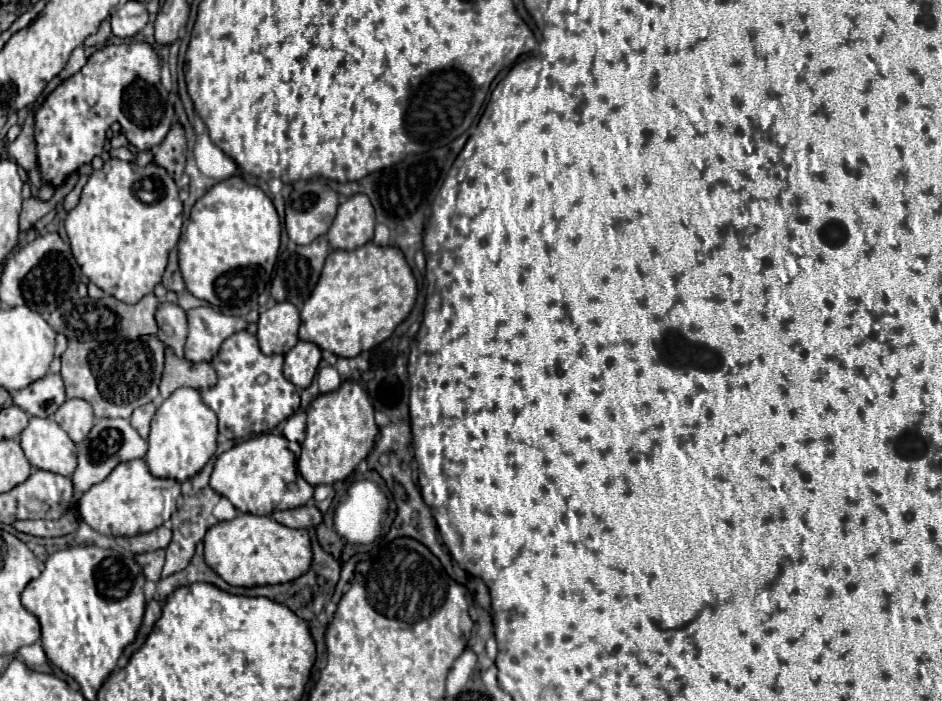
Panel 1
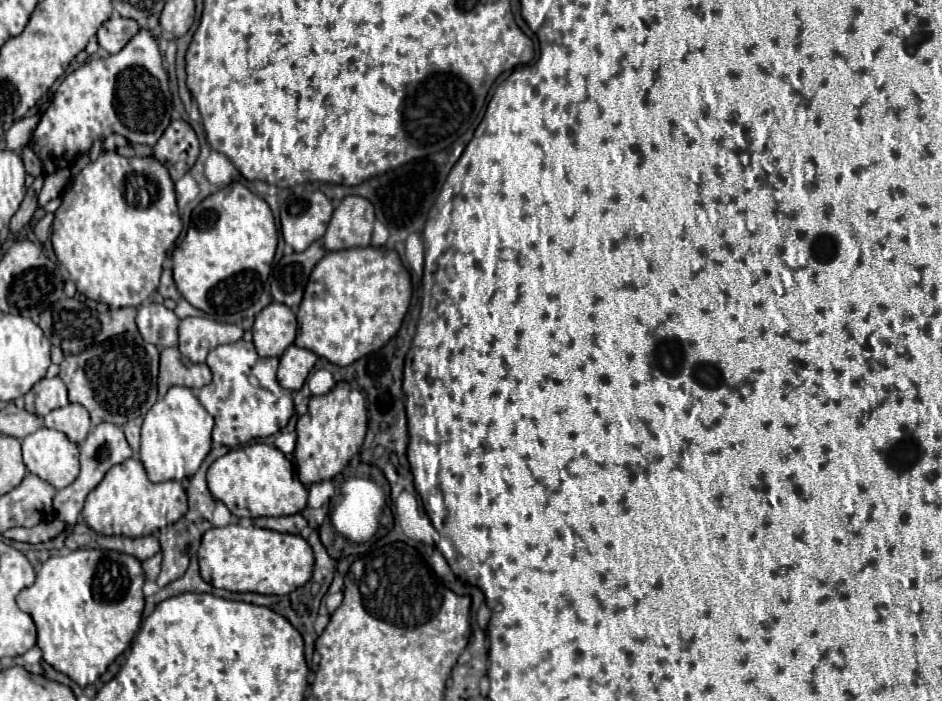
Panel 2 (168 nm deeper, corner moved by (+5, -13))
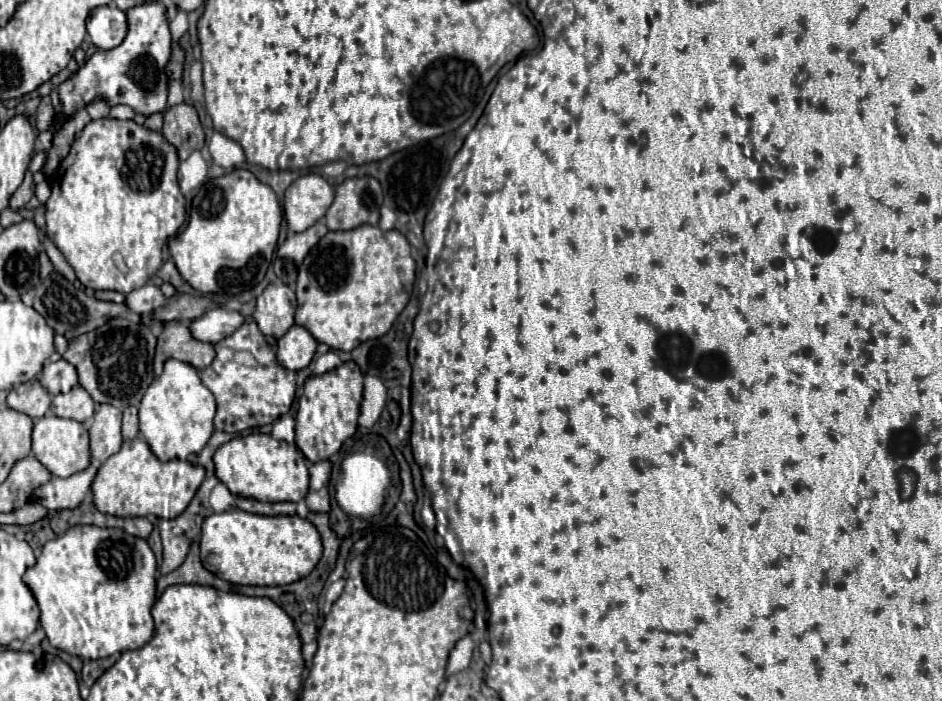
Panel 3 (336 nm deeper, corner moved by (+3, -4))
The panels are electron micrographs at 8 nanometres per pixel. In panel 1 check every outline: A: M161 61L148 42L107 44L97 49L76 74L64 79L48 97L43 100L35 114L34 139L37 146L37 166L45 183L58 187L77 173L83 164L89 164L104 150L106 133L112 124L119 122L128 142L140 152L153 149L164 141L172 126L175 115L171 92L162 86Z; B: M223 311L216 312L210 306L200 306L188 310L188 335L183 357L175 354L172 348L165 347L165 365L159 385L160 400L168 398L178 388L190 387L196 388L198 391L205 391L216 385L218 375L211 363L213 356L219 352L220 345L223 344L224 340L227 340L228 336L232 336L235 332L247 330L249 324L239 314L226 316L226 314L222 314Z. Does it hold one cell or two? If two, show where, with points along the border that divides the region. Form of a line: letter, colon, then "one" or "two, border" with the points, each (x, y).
A: one
B: two, border (182, 357), (193, 362), (210, 362)

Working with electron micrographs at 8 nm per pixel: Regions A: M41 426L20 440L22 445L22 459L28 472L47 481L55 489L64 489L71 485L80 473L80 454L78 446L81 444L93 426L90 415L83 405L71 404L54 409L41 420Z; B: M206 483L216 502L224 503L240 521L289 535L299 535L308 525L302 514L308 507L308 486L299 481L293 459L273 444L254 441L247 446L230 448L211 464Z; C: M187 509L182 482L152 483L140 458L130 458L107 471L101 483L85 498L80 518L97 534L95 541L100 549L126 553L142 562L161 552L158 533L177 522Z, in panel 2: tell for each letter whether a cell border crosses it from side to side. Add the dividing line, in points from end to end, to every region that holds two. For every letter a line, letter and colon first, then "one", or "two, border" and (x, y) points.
A: two, border (42, 424), (59, 430), (68, 440), (78, 445)
B: two, border (301, 514), (258, 516), (247, 521)
C: two, border (97, 534), (126, 537), (138, 537), (154, 533), (157, 535)

